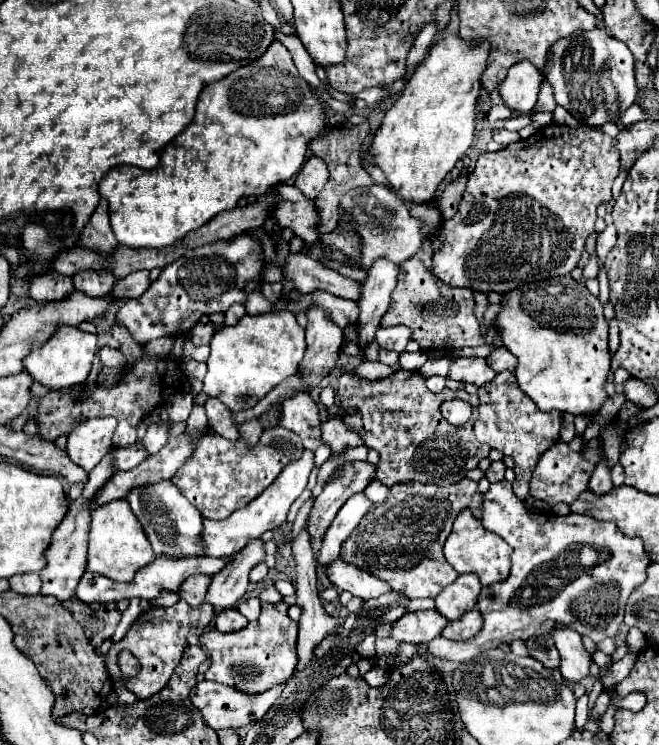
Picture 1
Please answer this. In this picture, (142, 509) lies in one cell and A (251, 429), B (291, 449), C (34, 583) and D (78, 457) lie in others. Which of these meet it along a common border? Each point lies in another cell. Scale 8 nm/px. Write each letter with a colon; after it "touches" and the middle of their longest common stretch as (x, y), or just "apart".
A: apart
B: touches (187, 498)
C: apart
D: apart

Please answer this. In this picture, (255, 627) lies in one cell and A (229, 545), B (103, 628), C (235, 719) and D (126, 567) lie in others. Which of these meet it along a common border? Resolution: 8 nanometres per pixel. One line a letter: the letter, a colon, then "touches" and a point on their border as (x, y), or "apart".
A: apart
B: apart
C: touches (242, 690)
D: apart

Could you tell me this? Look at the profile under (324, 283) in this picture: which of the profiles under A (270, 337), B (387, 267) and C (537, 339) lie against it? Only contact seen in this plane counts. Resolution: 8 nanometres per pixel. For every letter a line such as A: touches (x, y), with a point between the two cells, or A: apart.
A: apart
B: touches (361, 292)
C: apart

